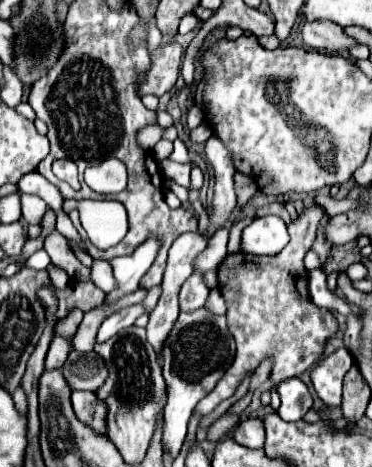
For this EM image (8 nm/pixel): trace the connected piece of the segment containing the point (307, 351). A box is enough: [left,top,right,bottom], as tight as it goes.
[198,203,338,415]

